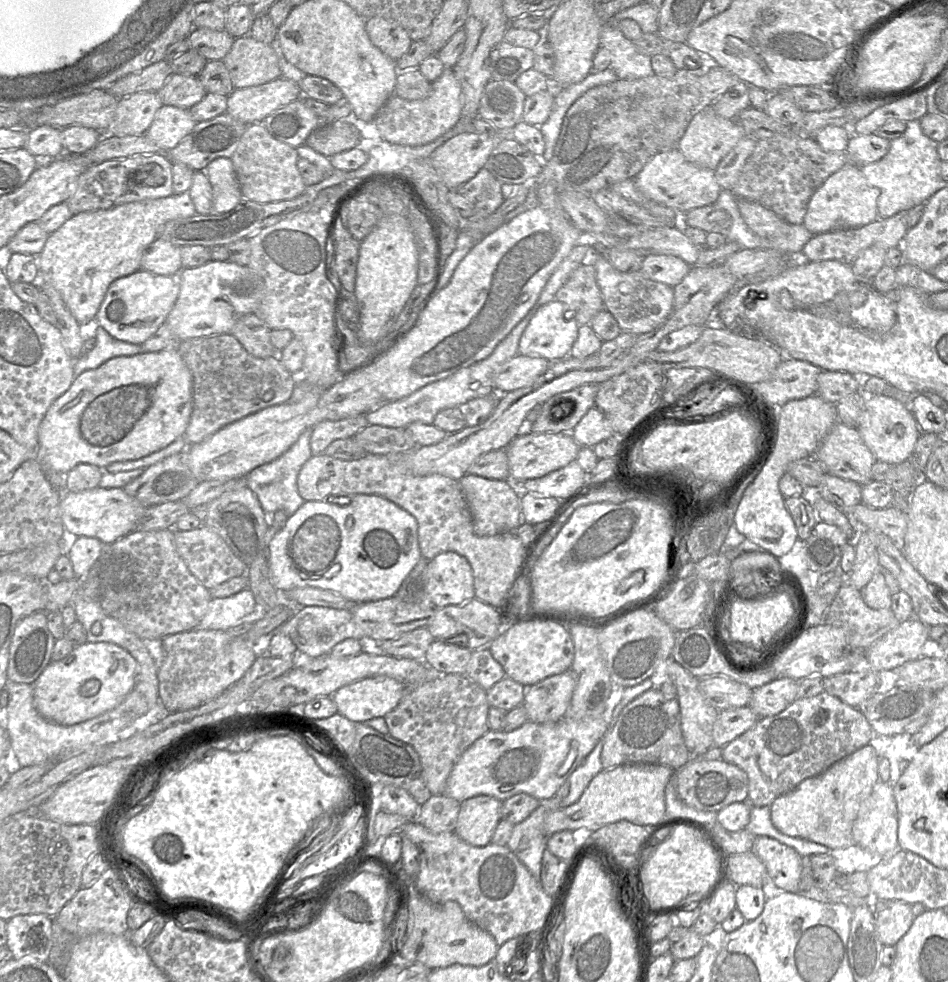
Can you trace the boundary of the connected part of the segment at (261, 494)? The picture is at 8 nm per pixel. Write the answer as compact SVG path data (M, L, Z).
M308 428L302 432L297 441L278 458L258 466L246 476L247 487L254 492L266 513L272 514L282 510L290 517L305 502L297 489L297 477L301 467L313 455L310 449L312 429Z

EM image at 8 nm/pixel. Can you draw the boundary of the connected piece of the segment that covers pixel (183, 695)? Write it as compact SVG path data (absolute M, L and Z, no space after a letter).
M192 629L185 632L171 634L162 638L162 646L164 649L164 660L162 665L158 668L157 671L158 700L170 713L185 711L185 710L198 707L201 704L206 703L212 700L213 698L217 697L224 690L226 690L231 685L233 685L236 681L238 681L245 674L245 672L251 667L251 665L254 663L254 661L257 658L251 648L251 643L247 641L247 639L244 636L231 635L228 631L223 631L223 630Z

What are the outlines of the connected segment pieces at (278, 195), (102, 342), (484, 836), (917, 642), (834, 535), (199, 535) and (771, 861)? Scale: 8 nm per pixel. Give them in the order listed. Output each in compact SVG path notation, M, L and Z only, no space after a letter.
M263 123L247 126L230 159L244 199L257 203L285 201L300 196L306 189L297 169L296 148L272 137Z
M103 327L97 328L95 347L74 360L74 379L87 370L100 367L108 360L120 356L143 353L138 344L130 344L112 337Z
M478 795L460 802L454 832L472 846L488 845L501 820L502 802L488 795Z
M915 617L900 623L897 628L875 641L865 652L866 658L875 671L891 671L903 664L922 657L923 647L929 639L929 626Z
M819 521L806 540L808 569L824 574L839 569L842 548L849 542L837 526Z
M207 526L191 531L174 530L178 555L190 573L208 590L237 576L245 576L248 567L229 548L225 541Z
M765 836L756 837L753 852L765 865L769 878L786 892L800 893L802 857L791 847Z

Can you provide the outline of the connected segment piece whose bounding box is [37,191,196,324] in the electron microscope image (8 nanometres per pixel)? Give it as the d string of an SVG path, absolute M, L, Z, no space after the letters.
M187 191L164 198L130 202L107 210L73 215L59 229L49 234L42 251L37 256L39 273L59 291L78 323L88 323L96 316L110 284L118 278L140 270L143 252L157 239L159 228L170 220L188 218L195 214L195 206Z

